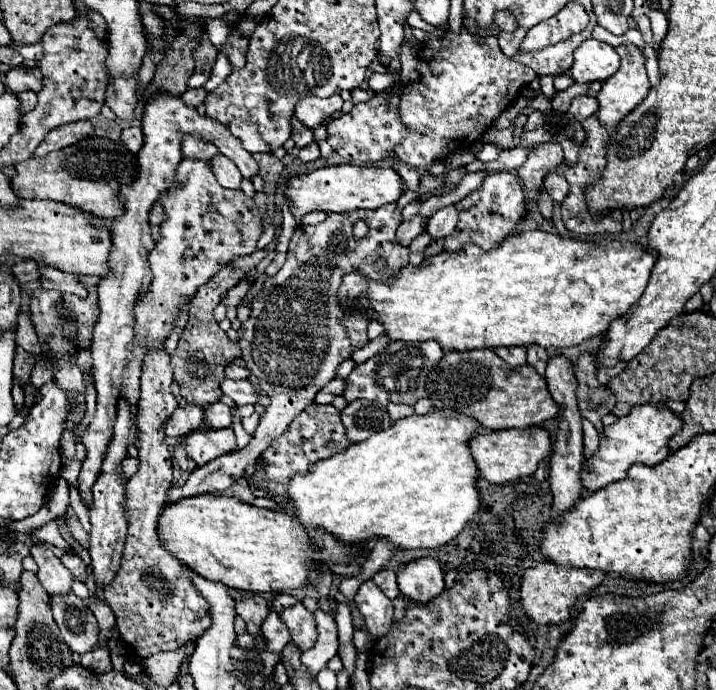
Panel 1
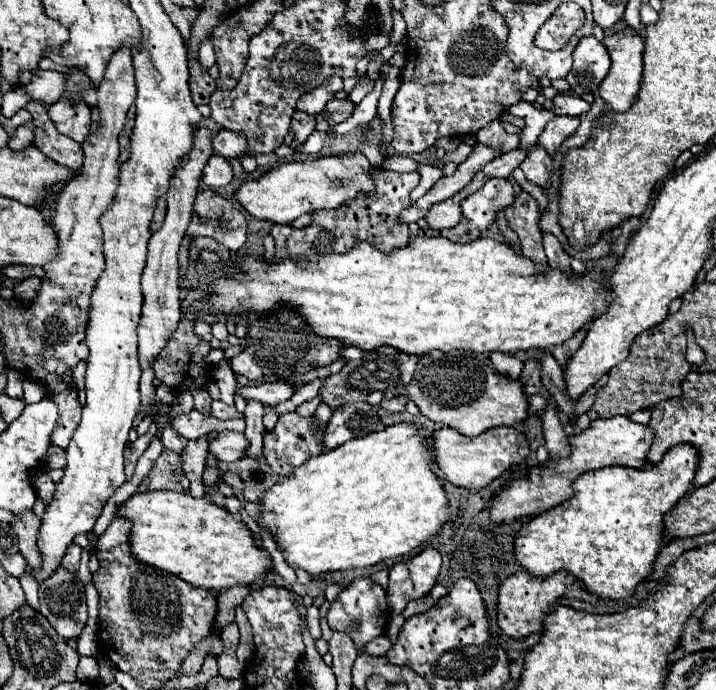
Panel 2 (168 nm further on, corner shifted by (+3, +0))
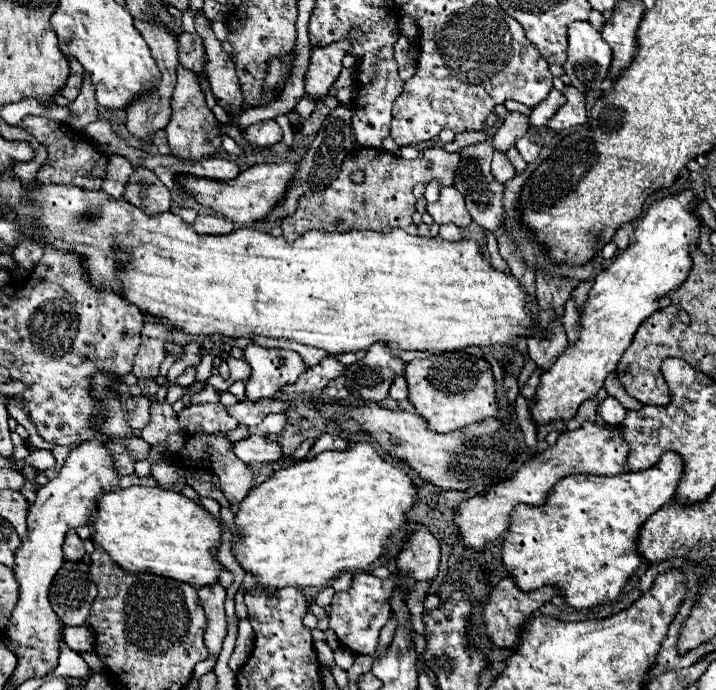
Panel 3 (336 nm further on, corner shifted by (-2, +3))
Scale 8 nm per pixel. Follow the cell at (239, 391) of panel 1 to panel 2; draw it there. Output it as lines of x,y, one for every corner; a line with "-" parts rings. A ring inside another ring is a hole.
262,383
258,387
238,387
238,395
244,399
258,399
264,405
278,405
286,399
290,399
296,393
296,385
290,383

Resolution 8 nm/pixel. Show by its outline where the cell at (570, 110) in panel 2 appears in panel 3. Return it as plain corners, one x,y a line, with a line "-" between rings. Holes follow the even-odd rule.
551,90
549,92
549,96
541,102
541,104
537,104
535,108
533,108
533,112
531,112
531,116
529,116
529,122
531,122
531,128
533,126
545,126
545,122
561,108
561,104
565,104
565,96
563,96
563,92
559,92
559,90

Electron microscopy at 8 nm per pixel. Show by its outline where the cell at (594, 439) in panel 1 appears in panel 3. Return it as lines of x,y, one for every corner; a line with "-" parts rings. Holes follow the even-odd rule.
555,322
555,328
553,328
553,332
547,338
529,338
527,344
529,344
531,360
541,370
551,368
551,364
557,360
557,356
569,346
561,322

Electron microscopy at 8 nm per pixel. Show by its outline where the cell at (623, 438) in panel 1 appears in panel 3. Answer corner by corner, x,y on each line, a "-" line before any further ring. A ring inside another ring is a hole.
585,422
577,430
567,430
559,434
557,444
545,448
535,454
529,462
525,462
519,472
515,472
505,482
499,482
485,494
477,494
459,504
455,522
463,536
465,546
473,550
481,550
487,542
497,540
501,534
509,530
511,512
517,504
539,506
545,504
553,486
571,474
597,474
597,476
615,476
627,470
629,444
623,438
621,426
609,426
605,422

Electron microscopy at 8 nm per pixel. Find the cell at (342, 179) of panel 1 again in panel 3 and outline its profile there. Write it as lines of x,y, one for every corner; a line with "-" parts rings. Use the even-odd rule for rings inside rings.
281,162
281,164
257,164
241,172
237,178
219,182
219,180
207,180
207,178
197,178
197,176
185,176
185,190
195,196
195,200
201,206
213,208
215,212
221,212
233,222
241,224
255,224
259,220
265,220
269,212
283,200
285,188
289,188
289,180
297,174
297,164
295,162

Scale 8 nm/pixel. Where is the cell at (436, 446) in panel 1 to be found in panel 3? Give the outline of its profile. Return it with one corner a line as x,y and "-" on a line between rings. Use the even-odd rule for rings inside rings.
357,442
341,452
329,450
289,464
261,486
249,490
235,514
241,542
233,548
233,554
243,570
255,574
257,582
269,592
283,586
325,586
343,572
369,570
369,566
387,552
391,540
407,534
407,512
419,500
419,488
411,476
379,456
373,444

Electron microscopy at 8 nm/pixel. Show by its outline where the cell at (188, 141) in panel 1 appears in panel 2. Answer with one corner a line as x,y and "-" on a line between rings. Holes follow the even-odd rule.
222,129
222,131
214,137
212,145
214,145
214,151
216,151
218,155
226,157
226,159
230,159
230,157
240,157
240,155
248,153
246,137
244,137
244,133
238,133
238,131
226,131
226,129

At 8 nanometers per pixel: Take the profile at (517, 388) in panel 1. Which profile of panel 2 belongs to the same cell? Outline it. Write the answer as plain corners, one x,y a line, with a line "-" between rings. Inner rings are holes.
430,351
420,357
406,391
426,419
470,437
498,425
518,425
528,415
528,397
522,383
496,373
482,353

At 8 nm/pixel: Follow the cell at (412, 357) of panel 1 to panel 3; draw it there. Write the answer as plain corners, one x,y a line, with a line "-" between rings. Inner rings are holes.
375,344
375,346
371,346
367,350
367,354
365,354
363,360
347,366
341,376
333,378
327,384
327,388
323,390
323,398
341,400
341,402
343,400
345,402
359,400
359,402
377,402
379,404
381,400
385,400
389,396
389,388
391,388
395,376
403,376
405,374
405,366
407,364
399,356
395,356
393,348
389,348
385,344

